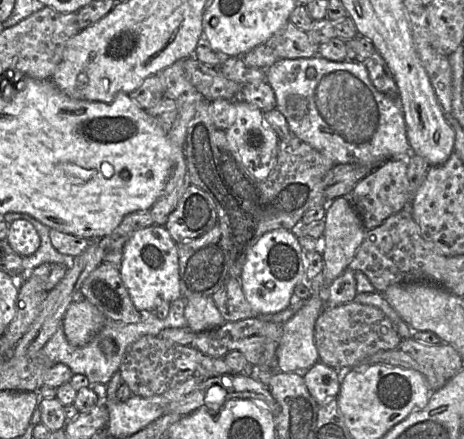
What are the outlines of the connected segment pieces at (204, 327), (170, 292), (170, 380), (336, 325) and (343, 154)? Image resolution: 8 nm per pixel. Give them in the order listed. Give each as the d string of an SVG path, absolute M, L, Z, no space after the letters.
M211 296L185 300L184 317L187 327L195 333L210 331L225 323Z
M149 226L137 230L132 235L124 247L120 276L135 308L139 312L142 310L154 312L157 305L162 301L172 303L178 298L181 298L177 243L175 243L165 226Z
M146 335L128 347L118 372L122 382L129 386L133 395L152 397L161 395L194 376L203 355L190 345L180 345L165 341L158 336Z
M350 302L342 305L326 304L315 323L314 340L320 362L339 371L341 384L344 372L378 352L398 349L402 338L380 309Z
M319 55L311 58L283 59L265 70L265 81L268 83L275 94L276 110L285 117L292 133L312 148L329 157L335 164L358 164L368 167L376 167L390 159L407 159L411 154L406 135L406 123L403 115L403 109L400 103L400 97L389 97L376 89L369 78L368 70L364 63L355 60L345 60L342 62L327 60Z

